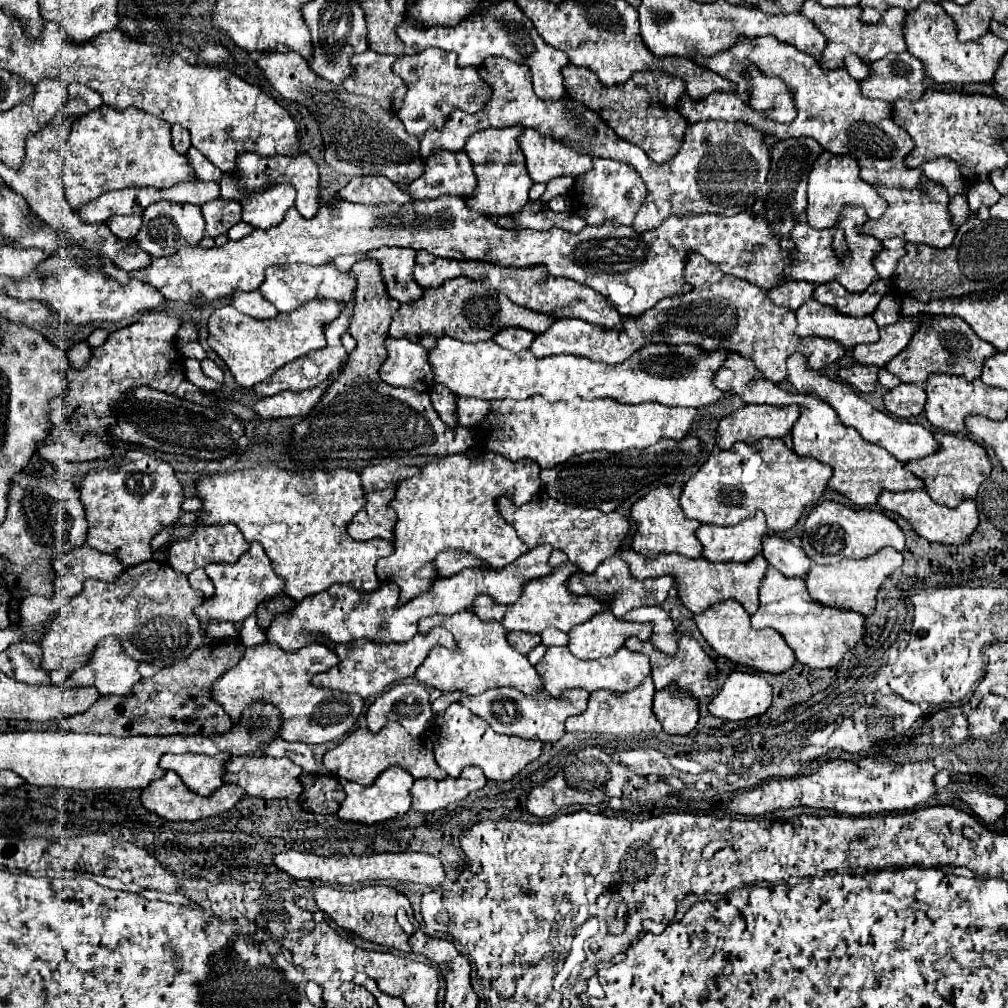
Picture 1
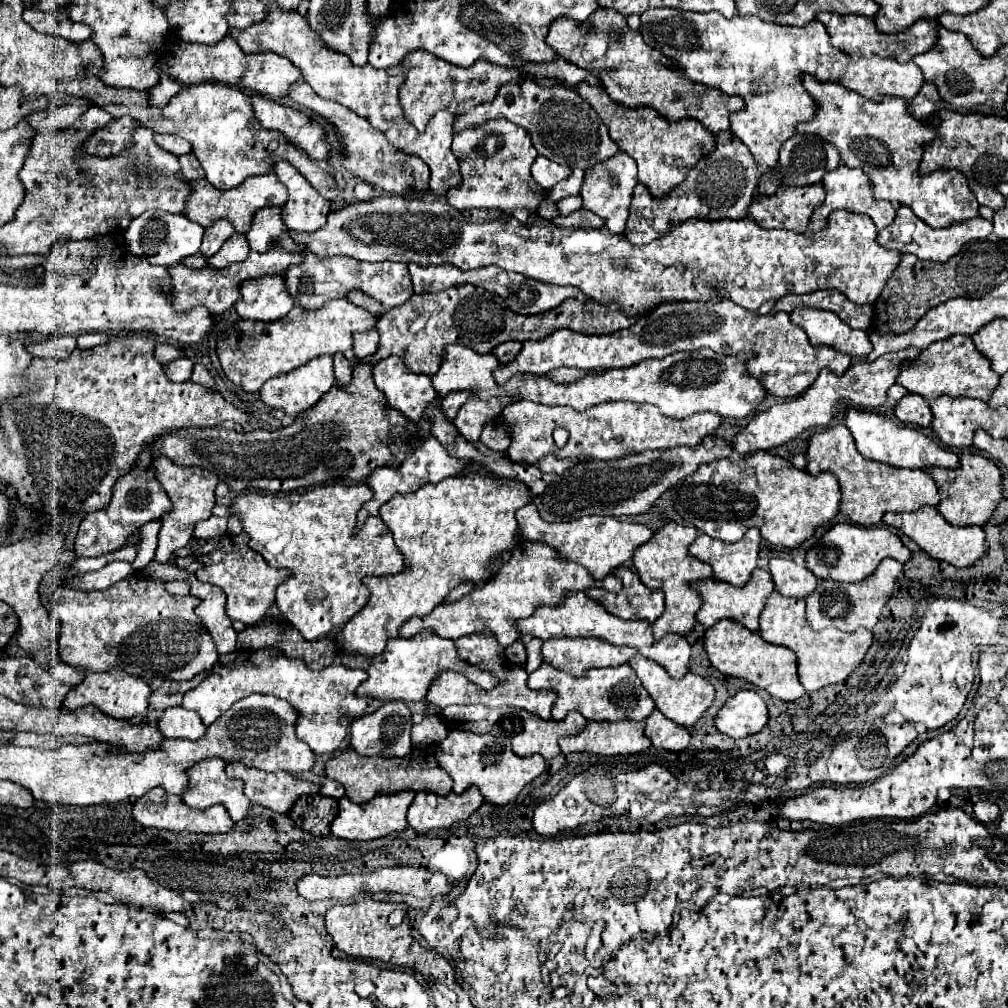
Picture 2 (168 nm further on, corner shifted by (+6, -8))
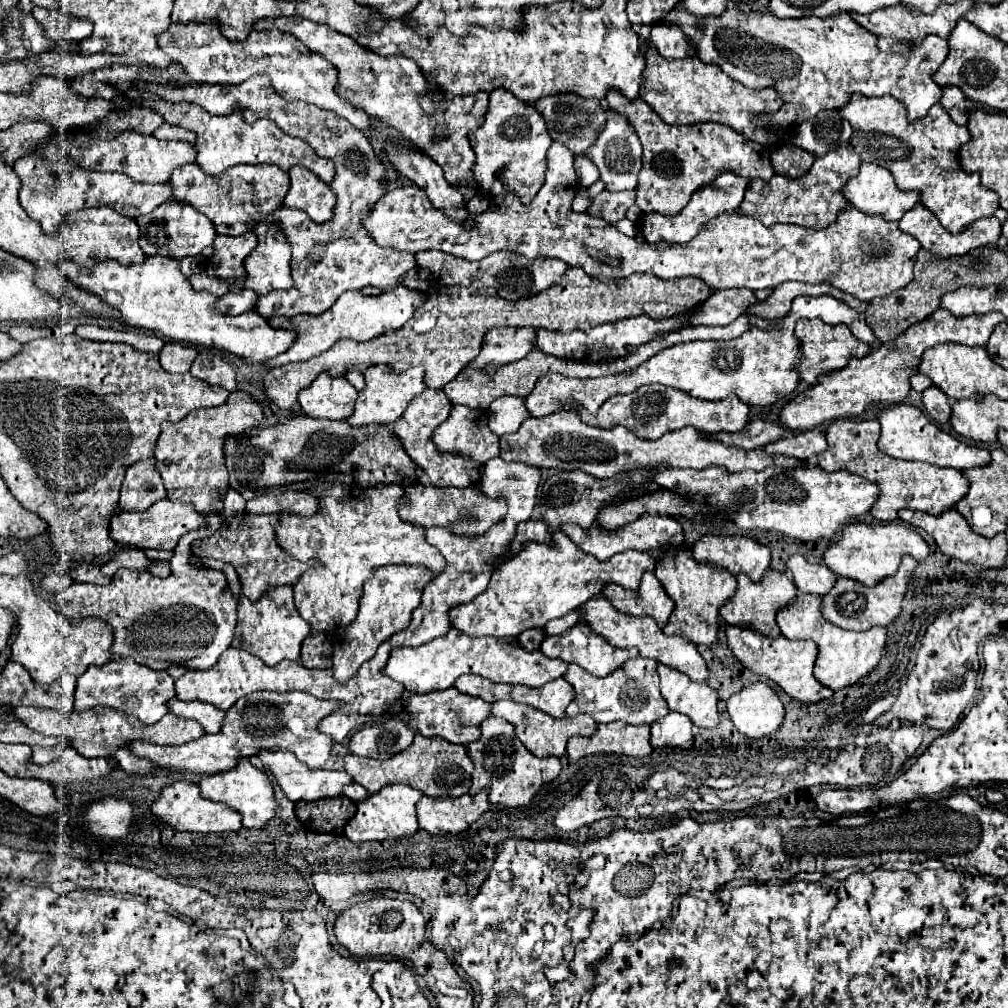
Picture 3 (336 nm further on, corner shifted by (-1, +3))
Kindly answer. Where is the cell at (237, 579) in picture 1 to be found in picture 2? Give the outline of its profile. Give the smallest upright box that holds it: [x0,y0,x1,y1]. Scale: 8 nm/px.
[196,534,288,626]

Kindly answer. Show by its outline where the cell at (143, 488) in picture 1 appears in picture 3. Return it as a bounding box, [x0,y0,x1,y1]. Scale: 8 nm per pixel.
[119,459,167,511]

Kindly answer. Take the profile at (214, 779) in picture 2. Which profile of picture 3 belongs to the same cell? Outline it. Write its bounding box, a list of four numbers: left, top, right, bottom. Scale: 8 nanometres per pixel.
[199,759,277,829]

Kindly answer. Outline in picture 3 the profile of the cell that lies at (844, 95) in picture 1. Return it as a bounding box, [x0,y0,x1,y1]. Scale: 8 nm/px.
[841,95,999,233]

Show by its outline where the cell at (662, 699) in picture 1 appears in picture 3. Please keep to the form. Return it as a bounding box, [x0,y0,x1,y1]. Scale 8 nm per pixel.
[651,713,693,749]

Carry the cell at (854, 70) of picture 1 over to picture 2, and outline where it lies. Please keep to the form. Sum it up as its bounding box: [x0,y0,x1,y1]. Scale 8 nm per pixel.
[640,8,924,172]

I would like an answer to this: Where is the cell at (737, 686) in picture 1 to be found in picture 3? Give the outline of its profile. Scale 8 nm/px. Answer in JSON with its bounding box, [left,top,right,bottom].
[727,683,783,739]

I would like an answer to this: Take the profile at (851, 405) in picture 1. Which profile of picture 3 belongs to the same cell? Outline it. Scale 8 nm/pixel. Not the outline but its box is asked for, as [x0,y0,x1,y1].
[879,405,991,471]

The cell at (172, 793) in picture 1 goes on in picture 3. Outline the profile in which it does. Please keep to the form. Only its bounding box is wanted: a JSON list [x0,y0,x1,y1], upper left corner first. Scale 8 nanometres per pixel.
[151,781,241,833]

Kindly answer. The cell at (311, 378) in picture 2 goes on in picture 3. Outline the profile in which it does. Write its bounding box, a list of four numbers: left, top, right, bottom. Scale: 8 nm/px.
[299,375,357,419]

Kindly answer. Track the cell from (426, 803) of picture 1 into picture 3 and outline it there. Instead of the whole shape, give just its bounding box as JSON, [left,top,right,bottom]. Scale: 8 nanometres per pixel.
[417,791,489,835]

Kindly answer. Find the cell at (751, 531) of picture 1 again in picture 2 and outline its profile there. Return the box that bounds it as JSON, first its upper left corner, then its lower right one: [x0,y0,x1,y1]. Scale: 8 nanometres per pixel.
[690,528,760,586]

